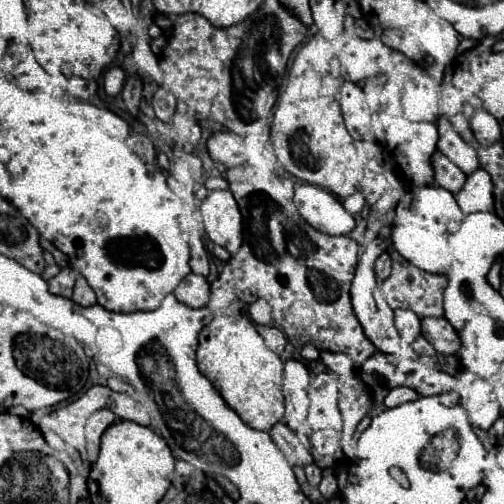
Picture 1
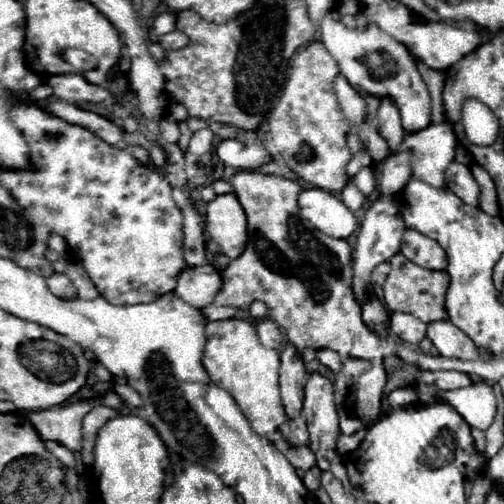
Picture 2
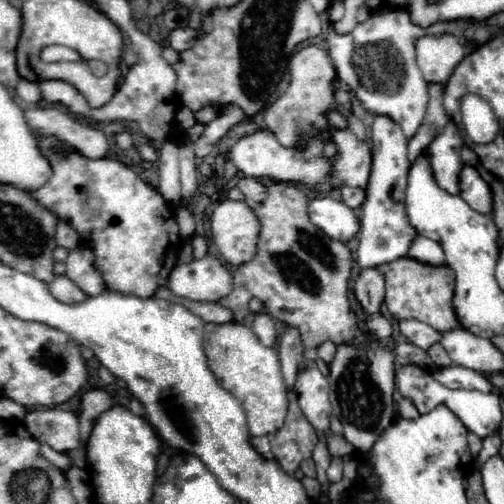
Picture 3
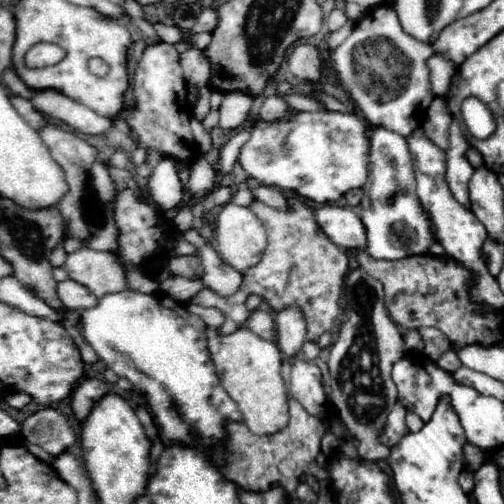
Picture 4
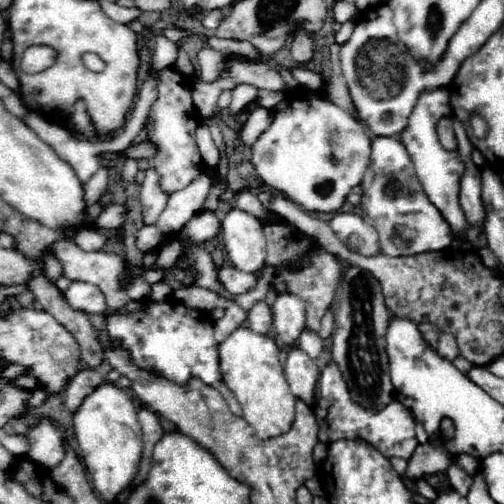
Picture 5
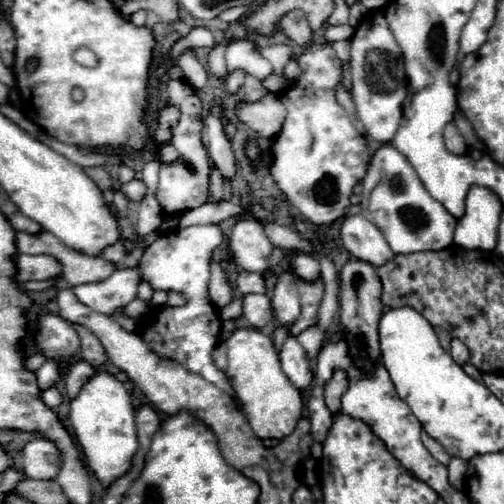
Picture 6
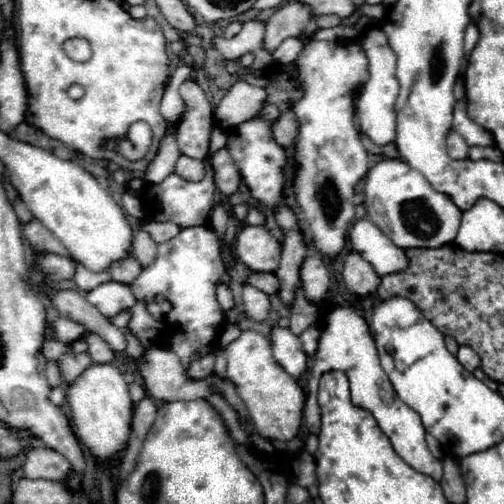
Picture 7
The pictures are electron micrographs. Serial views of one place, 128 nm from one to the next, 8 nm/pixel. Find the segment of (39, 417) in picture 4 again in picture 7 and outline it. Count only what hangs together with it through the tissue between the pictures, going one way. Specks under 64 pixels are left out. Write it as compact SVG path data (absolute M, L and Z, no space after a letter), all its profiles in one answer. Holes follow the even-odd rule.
M30 448L26 452L26 462L22 466L26 478L46 478L64 482L68 476L70 464L64 456L50 448Z

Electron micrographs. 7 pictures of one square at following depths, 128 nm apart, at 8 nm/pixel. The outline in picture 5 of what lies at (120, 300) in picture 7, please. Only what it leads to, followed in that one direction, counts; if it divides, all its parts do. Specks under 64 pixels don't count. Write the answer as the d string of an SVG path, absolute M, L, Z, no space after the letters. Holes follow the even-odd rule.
M178 238L168 240L168 242L160 248L160 254L158 254L158 260L156 260L156 268L170 270L170 268L180 260L182 250L184 250L184 246L180 244L180 240L178 240ZM72 282L68 286L68 290L64 292L64 298L76 310L82 310L82 312L88 312L88 314L104 314L106 312L104 294L92 284Z

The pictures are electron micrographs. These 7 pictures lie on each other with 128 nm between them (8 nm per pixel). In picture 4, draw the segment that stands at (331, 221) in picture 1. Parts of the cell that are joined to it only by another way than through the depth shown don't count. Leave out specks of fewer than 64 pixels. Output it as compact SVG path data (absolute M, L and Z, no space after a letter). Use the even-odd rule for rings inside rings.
M322 204L314 210L322 232L340 248L362 250L366 246L366 232L362 220L348 206Z

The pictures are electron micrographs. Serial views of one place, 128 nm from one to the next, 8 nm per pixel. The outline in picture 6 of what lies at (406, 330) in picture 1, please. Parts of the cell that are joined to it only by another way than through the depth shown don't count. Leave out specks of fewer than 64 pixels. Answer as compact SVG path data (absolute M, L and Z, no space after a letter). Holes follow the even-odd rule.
M452 338L452 342L450 342L450 356L462 366L464 362L468 362L468 348L460 340Z

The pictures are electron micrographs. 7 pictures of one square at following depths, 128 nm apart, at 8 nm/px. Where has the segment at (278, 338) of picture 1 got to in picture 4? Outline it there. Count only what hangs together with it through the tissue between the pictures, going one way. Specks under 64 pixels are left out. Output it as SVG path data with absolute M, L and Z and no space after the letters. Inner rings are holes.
M254 310L246 322L246 326L264 340L274 340L274 316L264 310Z

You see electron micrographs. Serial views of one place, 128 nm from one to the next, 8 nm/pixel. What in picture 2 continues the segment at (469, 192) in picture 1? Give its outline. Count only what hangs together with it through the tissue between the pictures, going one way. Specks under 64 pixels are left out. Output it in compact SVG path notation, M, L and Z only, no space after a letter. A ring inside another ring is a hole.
M472 164L472 176L476 176L476 182L480 184L480 200L478 206L488 212L488 216L498 214L498 200L496 200L496 182L480 164Z

